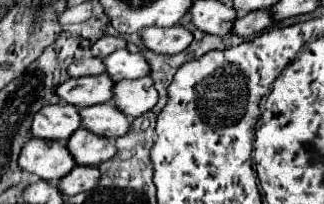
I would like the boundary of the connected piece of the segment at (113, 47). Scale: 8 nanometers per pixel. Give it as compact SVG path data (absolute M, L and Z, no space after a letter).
M104 34L94 46L92 46L92 56L96 56L96 58L106 58L106 56L110 56L112 52L116 52L116 50L128 50L128 52L138 52L138 46L136 44L132 44L132 42L126 42L124 38L120 38L120 36L108 36L108 34Z

